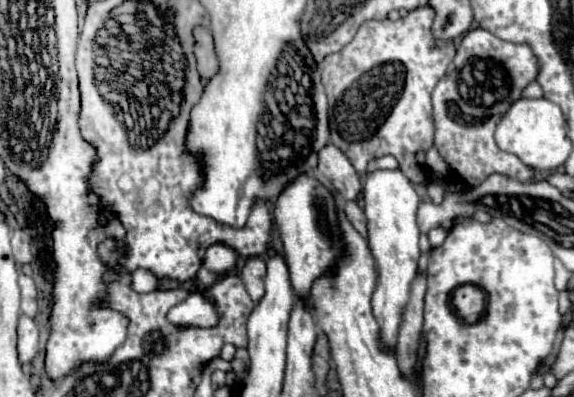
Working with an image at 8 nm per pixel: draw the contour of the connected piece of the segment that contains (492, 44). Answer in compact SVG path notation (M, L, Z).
M472 29L464 35L454 61L432 93L434 103L434 147L450 169L470 187L480 185L492 173L508 175L516 181L532 181L532 169L516 155L498 149L494 129L508 111L508 105L522 97L522 91L538 75L538 59L528 43L502 41L486 29Z

